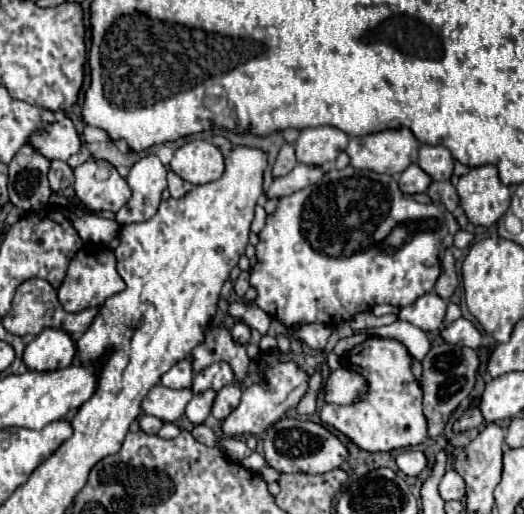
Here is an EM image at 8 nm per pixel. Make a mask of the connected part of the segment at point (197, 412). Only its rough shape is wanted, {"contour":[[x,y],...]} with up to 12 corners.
{"contour":[[196,393],[186,405],[186,417],[200,425],[210,415],[216,393]]}

